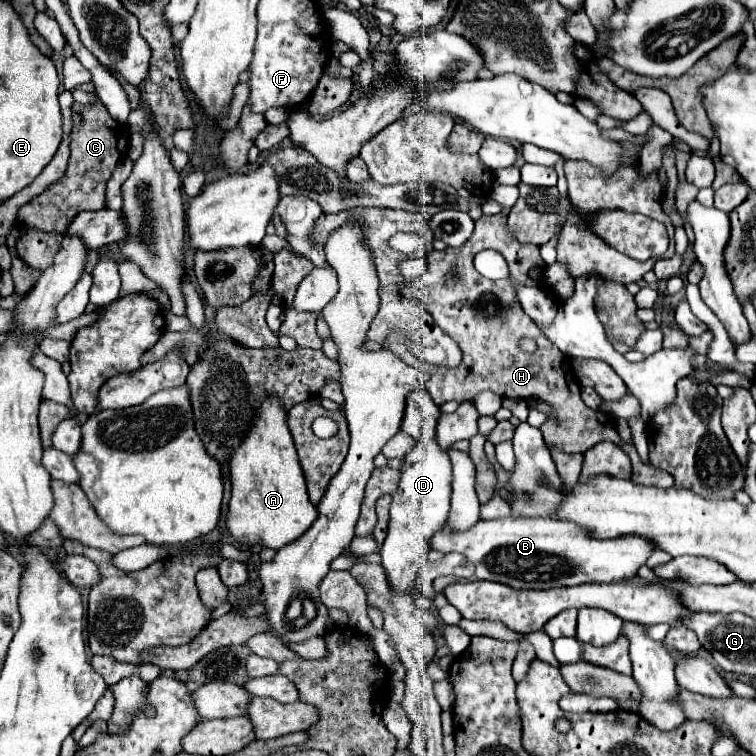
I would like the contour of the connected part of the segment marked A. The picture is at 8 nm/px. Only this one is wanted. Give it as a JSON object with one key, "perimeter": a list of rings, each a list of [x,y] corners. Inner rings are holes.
{"perimeter":[[[267,399],[251,429],[247,441],[231,459],[233,489],[227,511],[227,531],[243,549],[261,545],[279,551],[301,537],[317,521],[319,511],[307,495],[297,449],[287,427],[287,413],[283,413],[279,401]]]}

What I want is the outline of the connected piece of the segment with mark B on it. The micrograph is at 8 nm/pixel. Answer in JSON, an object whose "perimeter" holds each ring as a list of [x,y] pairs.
{"perimeter":[[[505,517],[493,521],[477,521],[467,531],[439,529],[431,539],[431,549],[449,553],[457,551],[465,555],[475,565],[475,579],[497,581],[509,585],[513,589],[553,589],[581,583],[611,583],[623,581],[637,573],[637,569],[647,561],[653,551],[649,541],[641,541],[639,537],[619,537],[619,541],[595,541],[593,537],[583,537],[575,525],[567,525],[567,521],[551,521],[551,519],[521,519],[521,517]]]}

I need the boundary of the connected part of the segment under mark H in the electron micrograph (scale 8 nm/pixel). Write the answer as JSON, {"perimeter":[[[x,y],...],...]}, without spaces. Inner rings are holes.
{"perimeter":[[[503,213],[483,215],[479,221],[475,221],[473,235],[461,247],[447,247],[445,251],[429,251],[425,257],[425,261],[427,261],[425,273],[421,277],[413,279],[411,283],[403,285],[401,295],[421,301],[425,305],[425,309],[431,313],[431,317],[435,319],[435,323],[439,323],[445,333],[451,333],[451,337],[455,337],[455,341],[459,343],[459,347],[463,351],[463,361],[457,367],[427,365],[425,361],[419,361],[413,353],[409,353],[405,349],[405,345],[401,345],[397,341],[389,343],[389,339],[385,339],[383,349],[395,353],[401,361],[405,361],[407,365],[411,365],[419,371],[419,381],[427,389],[427,393],[431,395],[435,405],[443,405],[451,399],[463,403],[463,401],[469,401],[473,395],[477,395],[483,389],[491,389],[493,393],[499,393],[501,397],[541,399],[543,403],[553,407],[555,417],[557,417],[557,419],[547,419],[541,425],[541,433],[543,433],[547,447],[549,449],[555,447],[565,453],[585,453],[587,449],[591,449],[595,445],[595,439],[609,439],[609,423],[603,417],[599,419],[599,411],[593,411],[583,403],[581,393],[579,393],[579,383],[575,381],[575,377],[571,377],[571,373],[567,373],[565,355],[559,353],[559,349],[555,349],[555,345],[551,345],[551,341],[547,341],[543,337],[543,333],[539,333],[537,325],[519,309],[519,303],[515,301],[515,295],[511,293],[511,279],[527,281],[527,285],[543,285],[545,265],[539,257],[539,249],[535,249],[535,245],[519,245],[519,241],[515,241],[515,237],[511,237],[511,233],[507,231],[505,223],[507,223],[507,215],[503,215]],[[483,249],[499,251],[505,257],[505,261],[509,265],[509,279],[489,281],[475,271],[473,257],[475,257],[475,253],[479,253]],[[521,337],[535,339],[535,343],[539,347],[535,355],[525,355],[523,351],[519,351],[517,343]]]}

